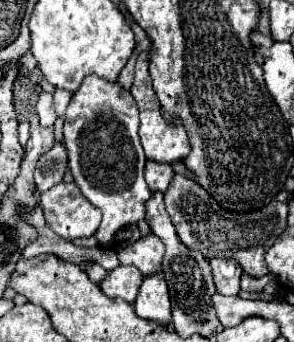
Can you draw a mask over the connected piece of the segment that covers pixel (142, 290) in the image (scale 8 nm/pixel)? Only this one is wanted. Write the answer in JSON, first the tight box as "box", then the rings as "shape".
{"box":[135,272,171,324],"shape":[[[161,272],[143,278],[135,300],[135,312],[145,320],[155,320],[163,324],[171,322],[171,300],[165,276]]]}

